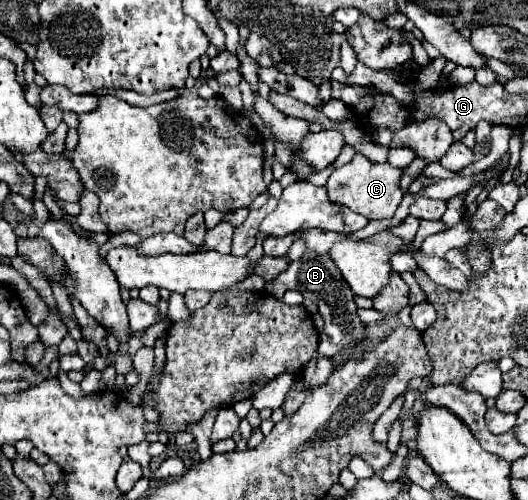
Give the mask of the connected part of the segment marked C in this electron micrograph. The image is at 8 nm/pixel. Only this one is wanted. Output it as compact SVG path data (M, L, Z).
M356 154L352 158L352 162L338 168L330 176L326 186L328 186L330 198L334 198L334 202L342 202L342 206L348 206L350 210L366 216L368 220L382 220L382 218L394 216L394 212L404 196L404 192L400 188L400 176L402 176L400 168L394 168L388 162L374 164L368 158Z

